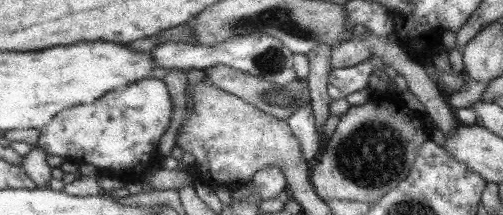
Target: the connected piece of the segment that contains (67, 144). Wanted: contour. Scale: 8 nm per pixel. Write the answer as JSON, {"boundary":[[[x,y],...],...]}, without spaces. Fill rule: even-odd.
{"boundary":[[[153,77],[139,80],[92,104],[61,110],[42,129],[38,144],[47,155],[63,156],[78,165],[93,164],[102,173],[125,180],[139,179],[157,160],[157,147],[169,129],[173,108],[165,81]]]}

